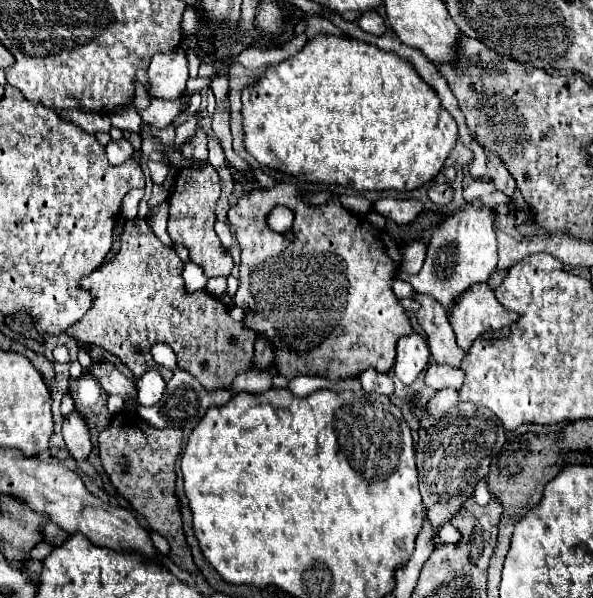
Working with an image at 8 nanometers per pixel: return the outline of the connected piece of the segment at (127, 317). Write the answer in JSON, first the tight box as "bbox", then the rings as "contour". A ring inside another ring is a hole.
{"bbox":[67,220,255,390],"contour":[[[145,220],[125,222],[119,254],[81,282],[93,294],[93,306],[67,334],[119,356],[137,378],[155,368],[169,380],[173,370],[159,366],[149,354],[153,344],[163,342],[177,354],[177,368],[191,372],[207,390],[229,386],[239,372],[253,366],[255,332],[235,322],[217,296],[205,290],[189,292],[181,274],[183,262],[149,230]]]}

